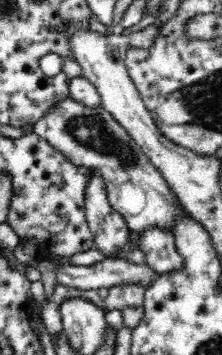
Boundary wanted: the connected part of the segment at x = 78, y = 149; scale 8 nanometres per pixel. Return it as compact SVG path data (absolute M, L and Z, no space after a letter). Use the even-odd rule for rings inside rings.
M70 98L52 108L32 128L37 135L46 137L48 143L66 153L72 163L86 165L86 168L104 175L110 204L124 215L130 230L138 235L142 236L152 228L174 235L178 220L184 216L191 218L186 205L148 159L142 146L104 107L82 107Z

